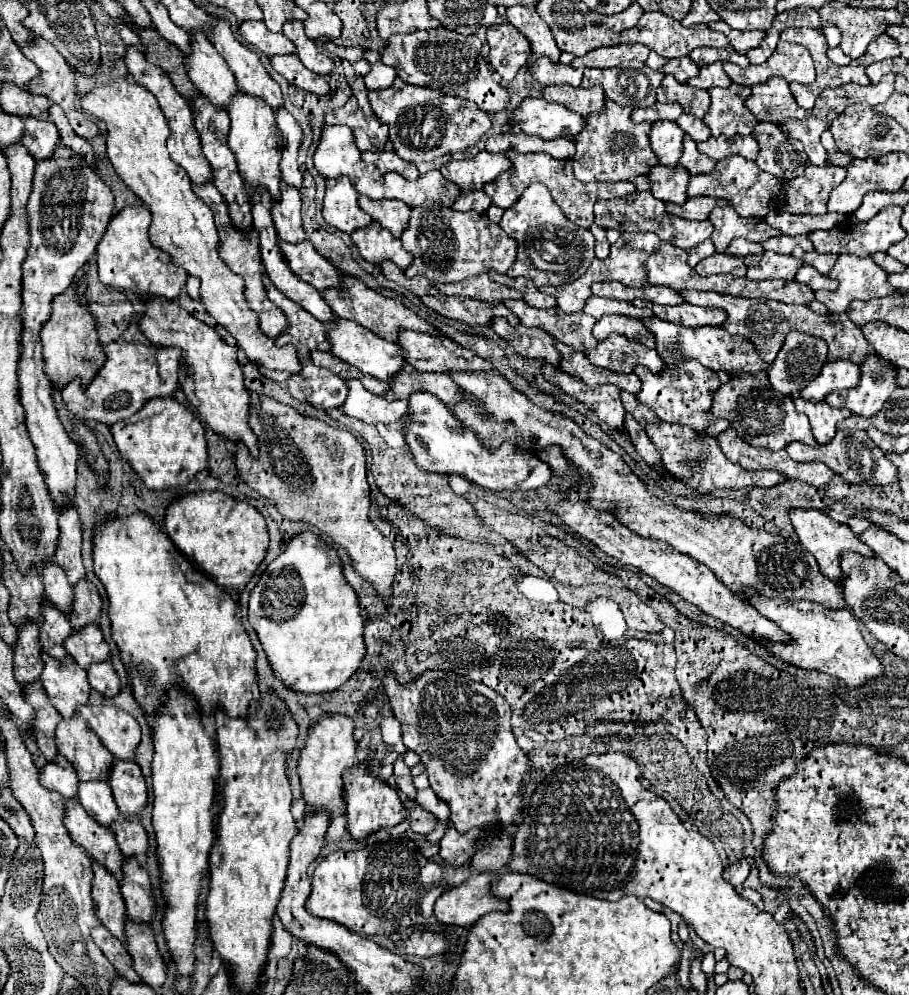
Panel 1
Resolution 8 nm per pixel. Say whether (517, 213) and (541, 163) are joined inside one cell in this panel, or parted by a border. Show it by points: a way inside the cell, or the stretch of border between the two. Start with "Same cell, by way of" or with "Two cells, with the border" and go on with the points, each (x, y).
Two cells, with the border (504, 210), (509, 209), (531, 183), (539, 182), (549, 188), (553, 201), (557, 203), (561, 211), (575, 225), (589, 229)

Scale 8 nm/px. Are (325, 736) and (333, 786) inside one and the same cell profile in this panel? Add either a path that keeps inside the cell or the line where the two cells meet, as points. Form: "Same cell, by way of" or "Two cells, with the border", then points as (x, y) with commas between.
Same cell, by way of (325, 761)

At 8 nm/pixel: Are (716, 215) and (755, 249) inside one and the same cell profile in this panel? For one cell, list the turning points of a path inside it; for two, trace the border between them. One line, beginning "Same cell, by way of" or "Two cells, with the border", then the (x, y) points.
Two cells, with the border (726, 252), (727, 247), (729, 247), (729, 245), (731, 244), (731, 241), (733, 241), (733, 239), (736, 238), (743, 238), (747, 241), (762, 244)

